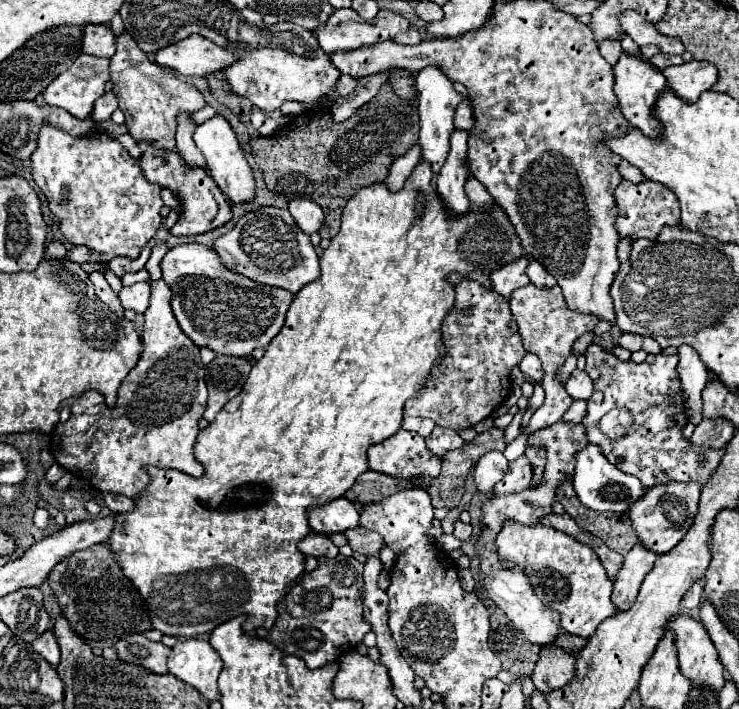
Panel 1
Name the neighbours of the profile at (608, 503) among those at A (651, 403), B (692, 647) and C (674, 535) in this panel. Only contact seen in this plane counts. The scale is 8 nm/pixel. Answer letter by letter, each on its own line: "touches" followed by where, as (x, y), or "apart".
A: touches (615, 466)
B: apart
C: touches (636, 501)

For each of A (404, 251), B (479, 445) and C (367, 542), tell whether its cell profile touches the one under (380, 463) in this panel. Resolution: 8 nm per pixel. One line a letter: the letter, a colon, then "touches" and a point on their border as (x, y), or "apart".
A: touches (378, 443)
B: touches (439, 473)
C: apart

